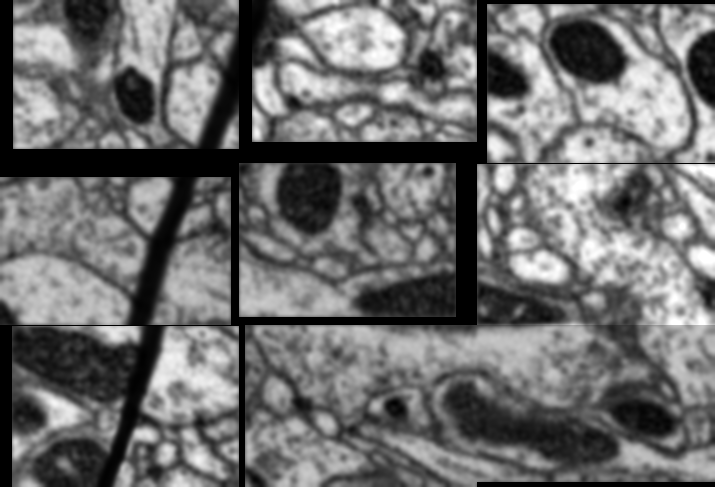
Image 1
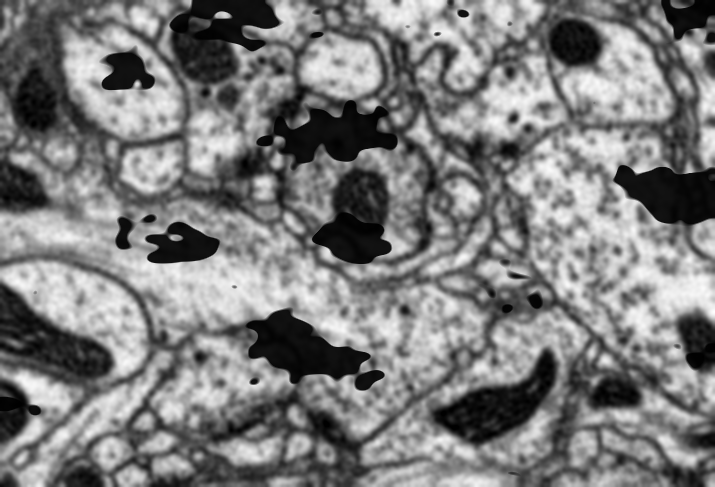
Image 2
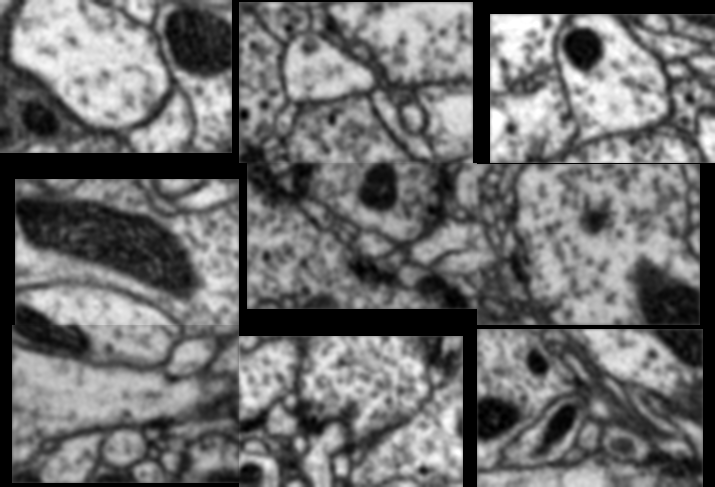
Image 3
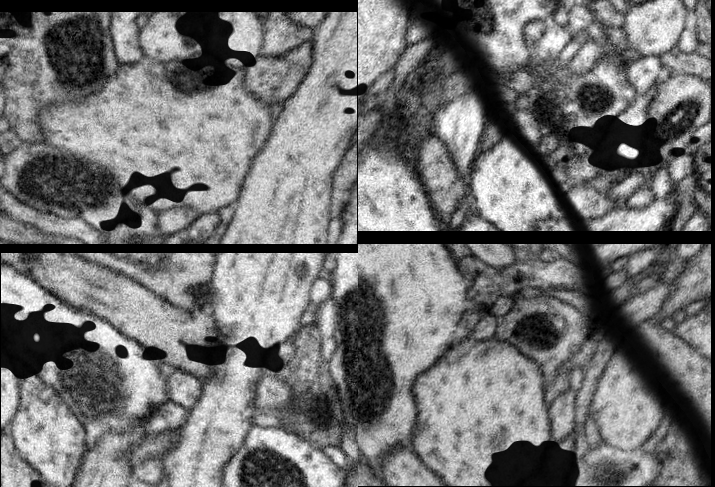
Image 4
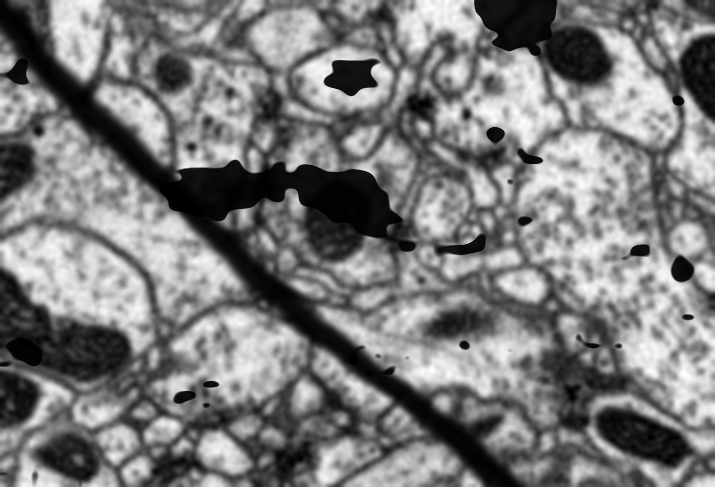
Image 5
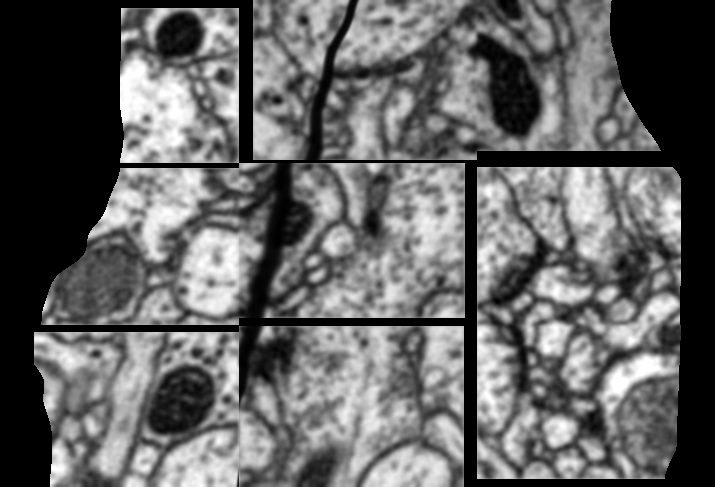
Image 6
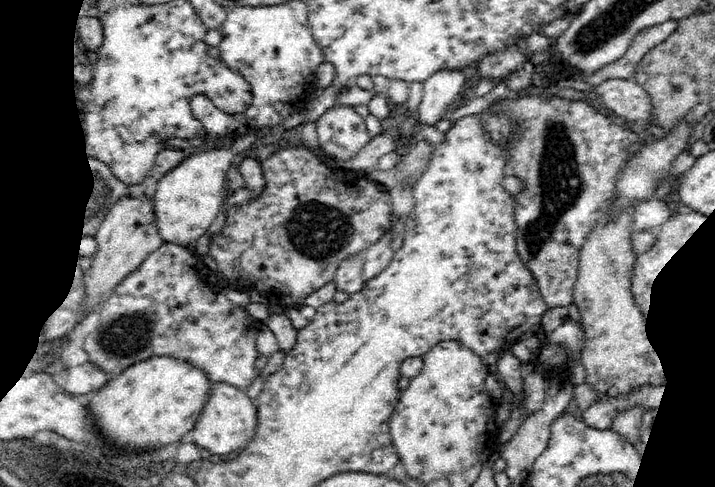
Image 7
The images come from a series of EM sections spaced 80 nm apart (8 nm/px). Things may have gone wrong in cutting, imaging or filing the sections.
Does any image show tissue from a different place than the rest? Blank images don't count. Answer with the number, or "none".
4

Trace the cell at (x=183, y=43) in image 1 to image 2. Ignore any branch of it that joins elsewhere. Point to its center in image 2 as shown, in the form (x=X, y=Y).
(x=143, y=20)

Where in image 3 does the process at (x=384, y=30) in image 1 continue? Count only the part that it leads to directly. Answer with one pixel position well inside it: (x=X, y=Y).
(x=314, y=71)

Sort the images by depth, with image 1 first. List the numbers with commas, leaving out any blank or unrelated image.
1, 5, 7, 2, 6, 3

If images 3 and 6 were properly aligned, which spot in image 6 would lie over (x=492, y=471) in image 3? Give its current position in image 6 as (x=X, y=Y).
(x=568, y=89)

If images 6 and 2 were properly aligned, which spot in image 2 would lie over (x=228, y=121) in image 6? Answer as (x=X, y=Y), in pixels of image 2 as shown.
(x=488, y=84)

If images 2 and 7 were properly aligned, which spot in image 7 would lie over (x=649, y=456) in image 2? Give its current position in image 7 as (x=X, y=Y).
(x=650, y=33)

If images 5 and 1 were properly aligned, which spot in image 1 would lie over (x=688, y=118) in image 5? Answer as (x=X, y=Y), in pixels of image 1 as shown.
(x=695, y=114)

